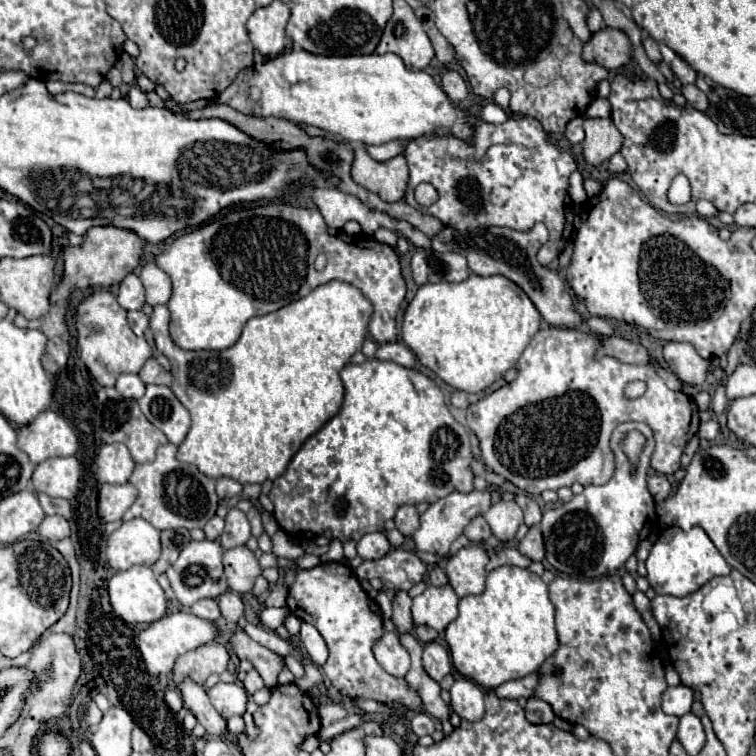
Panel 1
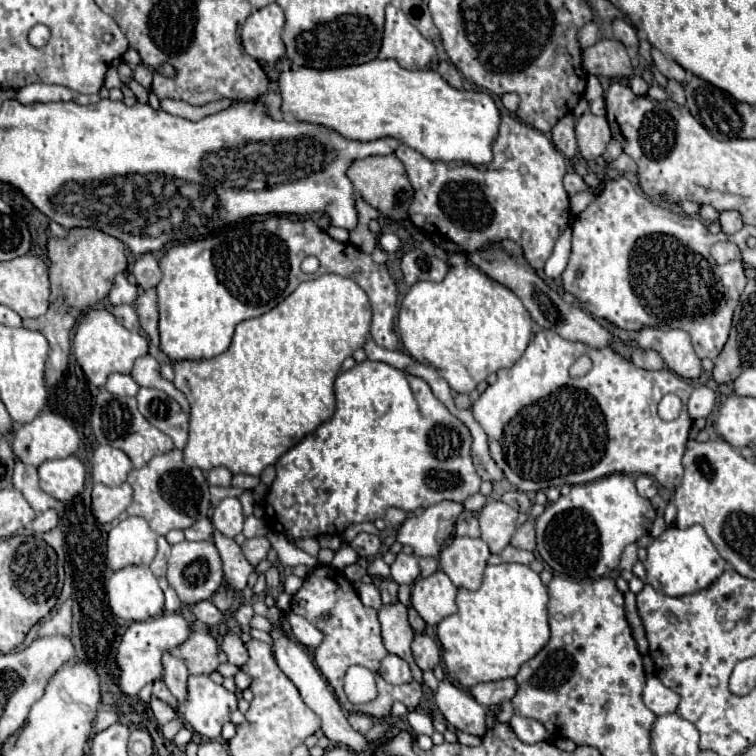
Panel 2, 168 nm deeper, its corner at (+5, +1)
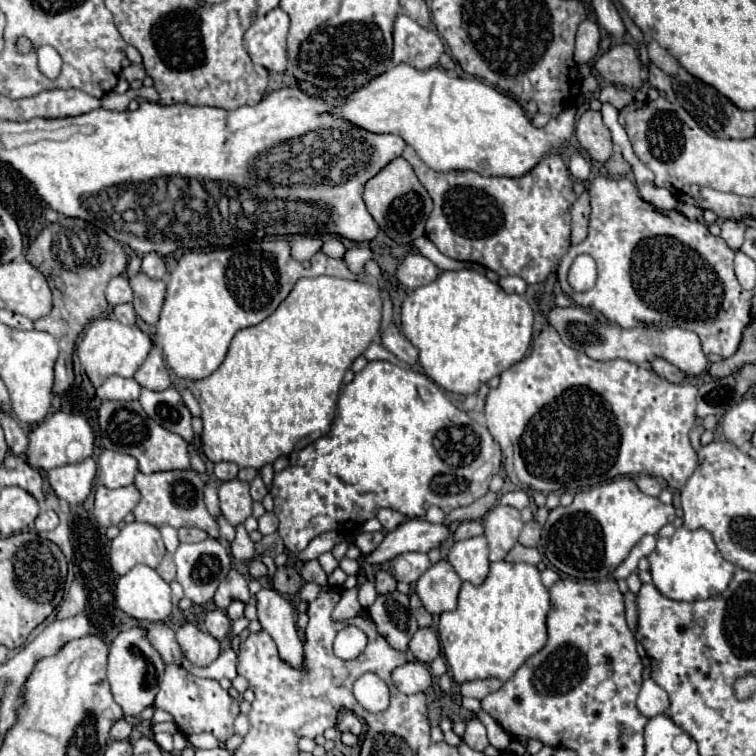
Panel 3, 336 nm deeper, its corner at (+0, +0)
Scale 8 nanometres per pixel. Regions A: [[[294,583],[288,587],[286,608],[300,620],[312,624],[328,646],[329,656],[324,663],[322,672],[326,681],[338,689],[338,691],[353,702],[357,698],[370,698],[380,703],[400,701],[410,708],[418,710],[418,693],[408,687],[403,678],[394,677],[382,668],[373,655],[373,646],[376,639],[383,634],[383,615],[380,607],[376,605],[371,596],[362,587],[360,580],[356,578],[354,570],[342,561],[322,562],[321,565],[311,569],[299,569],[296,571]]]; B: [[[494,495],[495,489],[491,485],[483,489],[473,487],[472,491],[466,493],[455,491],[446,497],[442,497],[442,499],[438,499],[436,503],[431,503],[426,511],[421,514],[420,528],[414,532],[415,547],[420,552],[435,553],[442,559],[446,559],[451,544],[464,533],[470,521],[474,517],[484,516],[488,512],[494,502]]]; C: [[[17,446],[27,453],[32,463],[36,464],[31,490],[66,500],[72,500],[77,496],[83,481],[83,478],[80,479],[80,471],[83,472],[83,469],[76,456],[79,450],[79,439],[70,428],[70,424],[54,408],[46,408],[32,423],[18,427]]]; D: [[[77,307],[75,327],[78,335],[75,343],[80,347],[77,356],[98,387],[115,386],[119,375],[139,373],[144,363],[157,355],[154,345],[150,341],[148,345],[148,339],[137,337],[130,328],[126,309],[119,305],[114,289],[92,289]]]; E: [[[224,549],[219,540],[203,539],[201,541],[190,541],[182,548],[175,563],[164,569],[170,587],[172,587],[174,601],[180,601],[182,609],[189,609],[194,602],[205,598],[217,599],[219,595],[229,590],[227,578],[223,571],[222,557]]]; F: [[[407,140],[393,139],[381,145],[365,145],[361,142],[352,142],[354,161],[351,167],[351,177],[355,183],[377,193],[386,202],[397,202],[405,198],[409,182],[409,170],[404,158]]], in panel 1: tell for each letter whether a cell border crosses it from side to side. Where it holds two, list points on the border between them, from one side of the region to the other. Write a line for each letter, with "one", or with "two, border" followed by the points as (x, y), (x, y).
A: one
B: one
C: two, border (75, 455), (52, 456), (36, 465)
D: one
E: one
F: two, border (367, 146), (365, 148), (367, 152), (374, 159), (380, 161), (403, 154)

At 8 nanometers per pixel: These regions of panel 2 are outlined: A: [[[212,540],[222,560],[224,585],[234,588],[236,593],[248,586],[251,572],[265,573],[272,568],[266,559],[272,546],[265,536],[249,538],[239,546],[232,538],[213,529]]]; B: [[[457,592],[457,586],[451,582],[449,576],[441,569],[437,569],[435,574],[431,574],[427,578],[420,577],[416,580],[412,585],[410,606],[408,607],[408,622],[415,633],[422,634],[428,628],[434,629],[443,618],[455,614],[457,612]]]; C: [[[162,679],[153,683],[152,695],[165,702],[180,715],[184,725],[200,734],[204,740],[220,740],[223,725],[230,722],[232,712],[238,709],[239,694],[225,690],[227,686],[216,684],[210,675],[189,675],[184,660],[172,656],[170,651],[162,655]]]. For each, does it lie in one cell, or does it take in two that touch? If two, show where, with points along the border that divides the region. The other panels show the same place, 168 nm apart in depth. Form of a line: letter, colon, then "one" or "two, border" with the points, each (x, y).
A: two, border (240, 546), (244, 557), (251, 564), (255, 564), (263, 558), (265, 559)
B: two, border (410, 605), (425, 622), (427, 628)
C: two, border (190, 675), (185, 683), (185, 696), (181, 699), (177, 698), (168, 689), (162, 678)

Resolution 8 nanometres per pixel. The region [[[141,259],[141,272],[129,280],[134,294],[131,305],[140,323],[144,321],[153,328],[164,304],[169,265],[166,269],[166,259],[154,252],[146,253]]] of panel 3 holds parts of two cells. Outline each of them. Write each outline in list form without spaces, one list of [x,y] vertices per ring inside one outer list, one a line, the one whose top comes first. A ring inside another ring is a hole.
[[[150,252],[141,256],[141,272],[150,277],[150,279],[155,280],[165,280],[168,279],[169,265],[164,265],[166,259],[163,256],[160,256],[158,253]]]
[[[138,272],[129,280],[134,294],[131,305],[134,307],[138,320],[148,323],[150,328],[158,324],[160,313],[165,300],[167,282],[165,280],[150,279],[142,272]]]

